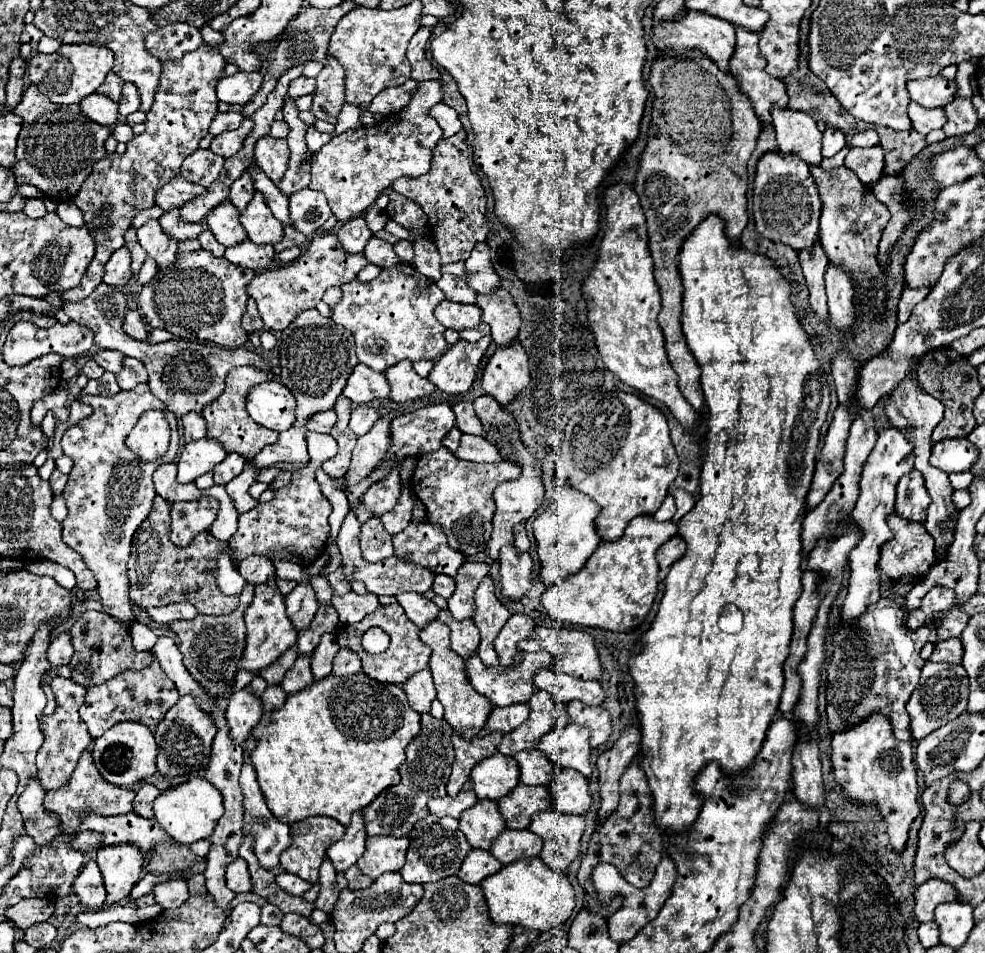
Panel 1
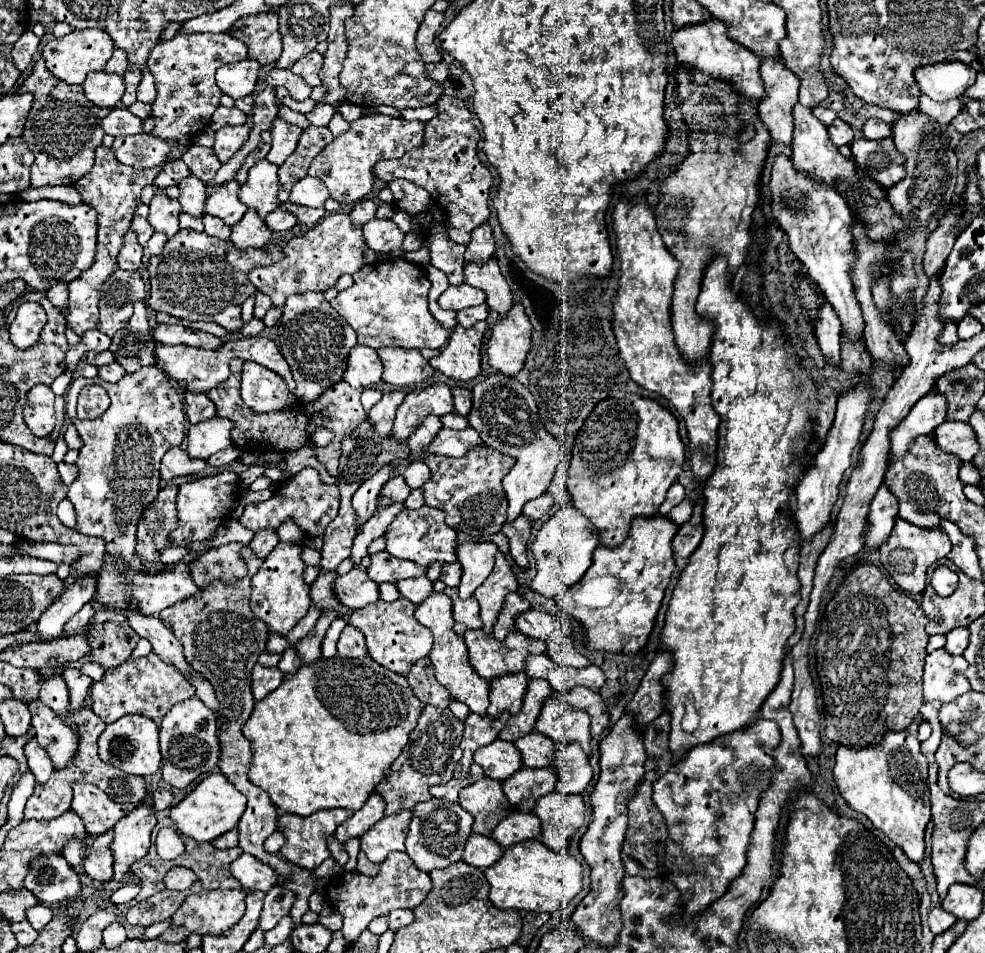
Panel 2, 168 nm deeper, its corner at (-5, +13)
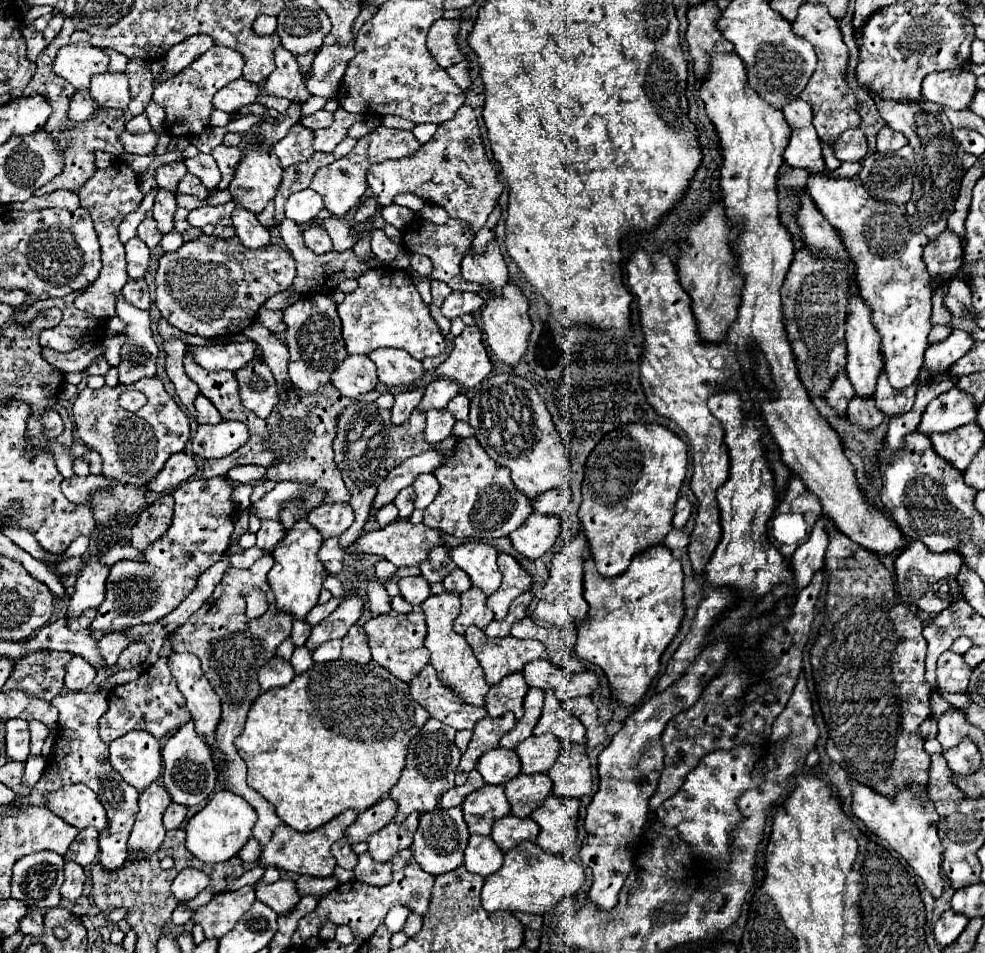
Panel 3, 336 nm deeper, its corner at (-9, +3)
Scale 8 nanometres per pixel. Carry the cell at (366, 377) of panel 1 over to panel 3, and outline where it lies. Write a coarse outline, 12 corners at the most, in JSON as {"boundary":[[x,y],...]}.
{"boundary":[[364,354],[344,358],[332,384],[348,398],[374,390],[376,366]]}

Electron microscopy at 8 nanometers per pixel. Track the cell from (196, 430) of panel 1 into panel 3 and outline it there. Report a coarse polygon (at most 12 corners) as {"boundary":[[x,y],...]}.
{"boundary":[[202,394],[196,398],[196,422],[220,424],[218,410]]}

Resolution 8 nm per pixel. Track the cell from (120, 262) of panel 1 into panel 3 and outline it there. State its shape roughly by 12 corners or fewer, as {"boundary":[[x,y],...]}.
{"boundary":[[140,238],[126,242],[130,278],[144,278],[150,250]]}

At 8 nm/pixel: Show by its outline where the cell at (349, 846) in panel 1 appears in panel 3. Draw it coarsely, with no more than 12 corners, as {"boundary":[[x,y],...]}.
{"boundary":[[390,796],[360,814],[346,830],[358,844],[392,822],[396,802]]}

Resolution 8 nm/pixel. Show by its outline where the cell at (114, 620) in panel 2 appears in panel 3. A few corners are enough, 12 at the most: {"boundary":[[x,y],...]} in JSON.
{"boundary":[[132,642],[116,666],[136,668],[146,660],[148,646]]}

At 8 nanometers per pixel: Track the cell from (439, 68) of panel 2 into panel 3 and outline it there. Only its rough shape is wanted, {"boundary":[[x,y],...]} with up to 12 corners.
{"boundary":[[468,62],[446,68],[446,74],[466,90],[470,86]]}

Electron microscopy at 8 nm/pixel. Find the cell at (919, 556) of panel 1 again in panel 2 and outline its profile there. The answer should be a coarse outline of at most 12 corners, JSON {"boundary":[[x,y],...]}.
{"boundary":[[898,518],[880,546],[890,578],[912,596],[928,568],[950,552],[942,528]]}

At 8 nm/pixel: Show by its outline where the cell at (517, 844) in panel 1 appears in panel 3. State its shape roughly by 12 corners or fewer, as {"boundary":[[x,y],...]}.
{"boundary":[[504,816],[492,828],[502,852],[538,838],[532,818]]}

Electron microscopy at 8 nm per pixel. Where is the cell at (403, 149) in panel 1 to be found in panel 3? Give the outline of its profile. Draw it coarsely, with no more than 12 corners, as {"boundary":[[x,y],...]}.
{"boundary":[[374,128],[310,184],[334,216],[360,204],[370,166],[412,156],[408,130]]}

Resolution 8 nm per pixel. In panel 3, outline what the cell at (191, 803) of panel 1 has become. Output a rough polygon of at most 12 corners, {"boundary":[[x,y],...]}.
{"boundary":[[220,790],[186,824],[186,848],[224,862],[252,836],[254,808]]}

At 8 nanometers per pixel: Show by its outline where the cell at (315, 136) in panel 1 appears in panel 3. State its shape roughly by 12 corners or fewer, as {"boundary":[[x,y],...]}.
{"boundary":[[318,110],[302,118],[302,126],[316,130],[332,124],[332,112]]}

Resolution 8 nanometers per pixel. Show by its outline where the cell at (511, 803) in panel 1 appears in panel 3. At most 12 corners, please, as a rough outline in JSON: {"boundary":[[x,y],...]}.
{"boundary":[[518,774],[504,790],[528,818],[552,794],[548,774]]}

